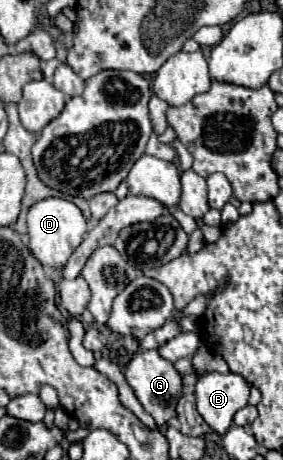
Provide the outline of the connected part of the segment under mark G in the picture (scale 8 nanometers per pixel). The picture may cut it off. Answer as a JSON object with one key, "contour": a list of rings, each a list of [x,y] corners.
{"contour":[[[140,350],[134,354],[130,364],[126,366],[126,382],[134,390],[136,398],[140,400],[142,408],[156,420],[158,426],[166,424],[168,420],[176,418],[176,404],[184,394],[182,374],[174,368],[174,364],[158,354],[158,350]]]}

